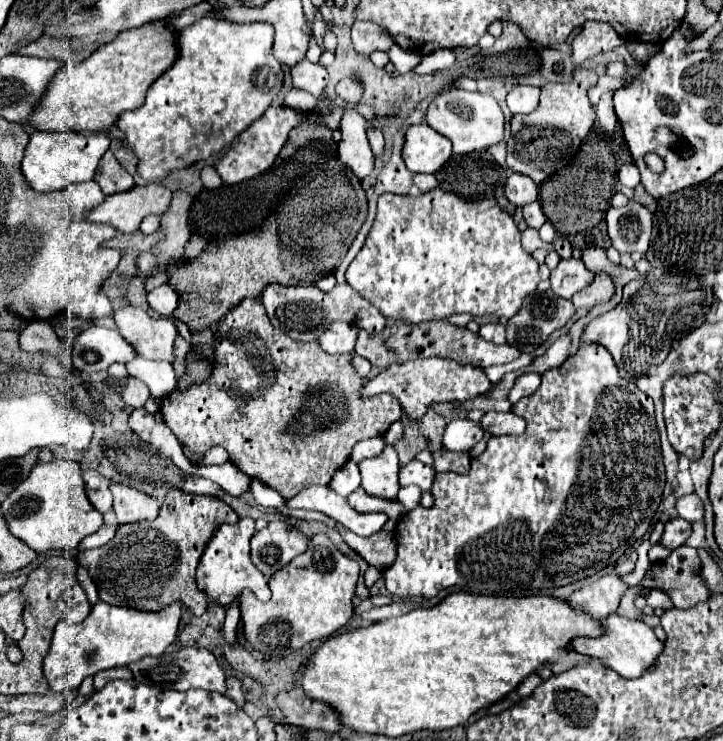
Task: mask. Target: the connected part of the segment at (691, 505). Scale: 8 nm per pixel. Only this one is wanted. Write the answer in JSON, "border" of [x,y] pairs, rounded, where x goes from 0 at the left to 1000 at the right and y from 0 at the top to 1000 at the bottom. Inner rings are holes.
{"border":[[[959,664],[959,667],[950,667],[950,669],[942,669],[936,675],[936,683],[934,683],[939,699],[950,702],[950,704],[964,704],[964,702],[972,702],[972,677],[967,675],[967,669]]]}

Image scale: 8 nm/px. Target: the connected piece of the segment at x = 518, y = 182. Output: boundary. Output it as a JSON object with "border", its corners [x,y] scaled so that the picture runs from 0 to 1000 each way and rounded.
{"border":[[[707,232],[701,238],[701,246],[698,246],[698,265],[704,267],[707,275],[712,275],[715,281],[721,281],[721,278],[743,270],[746,254],[737,248],[734,240],[726,240],[723,235]]]}

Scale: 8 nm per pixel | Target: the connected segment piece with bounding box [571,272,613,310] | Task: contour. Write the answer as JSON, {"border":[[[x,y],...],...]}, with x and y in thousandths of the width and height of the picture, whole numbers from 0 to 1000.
{"border":[[[823,367],[823,375],[815,386],[809,386],[809,391],[801,391],[790,408],[795,410],[795,416],[817,416],[826,408],[837,408],[842,405],[848,397],[848,381],[837,367]]]}

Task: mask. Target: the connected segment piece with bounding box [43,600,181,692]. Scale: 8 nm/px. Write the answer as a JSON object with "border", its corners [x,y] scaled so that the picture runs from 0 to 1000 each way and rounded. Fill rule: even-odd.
{"border":[[[137,810],[112,842],[95,845],[90,837],[84,837],[76,848],[71,877],[59,893],[59,907],[71,931],[73,934],[107,931],[118,912],[134,910],[148,901],[176,899],[198,885],[223,885],[228,874],[242,864],[248,834],[250,834],[250,812],[239,812],[220,826],[203,826],[203,823],[151,818]]]}

